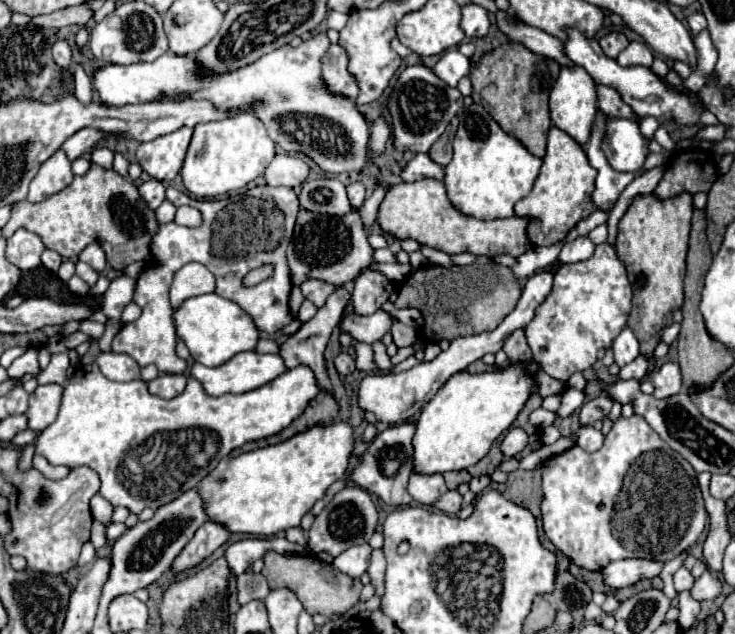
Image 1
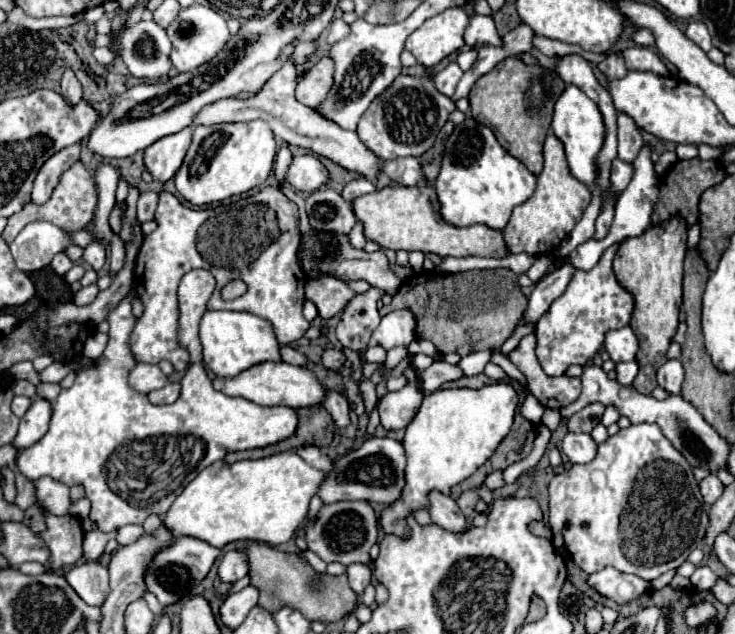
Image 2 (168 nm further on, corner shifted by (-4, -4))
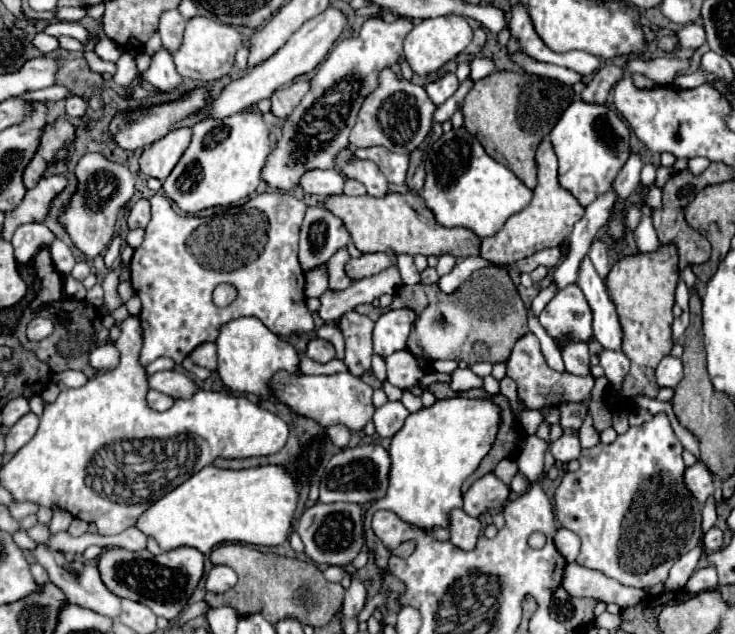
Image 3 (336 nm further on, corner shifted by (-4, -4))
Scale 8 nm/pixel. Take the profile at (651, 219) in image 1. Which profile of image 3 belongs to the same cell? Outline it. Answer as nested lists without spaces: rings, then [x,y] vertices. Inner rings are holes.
[[[661,246],[655,254],[637,254],[621,258],[609,272],[605,286],[611,302],[617,308],[617,316],[623,330],[621,352],[631,360],[631,370],[623,378],[623,388],[619,390],[619,400],[627,402],[635,396],[655,398],[659,386],[655,382],[655,368],[661,358],[669,356],[673,348],[671,324],[673,324],[673,302],[675,286],[679,282],[677,270],[677,248]]]

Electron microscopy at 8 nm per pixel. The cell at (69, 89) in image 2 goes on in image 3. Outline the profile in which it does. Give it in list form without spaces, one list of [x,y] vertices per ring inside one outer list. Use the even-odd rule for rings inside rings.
[[[73,96],[73,98],[69,98],[69,100],[65,102],[65,110],[67,110],[69,116],[73,116],[73,118],[81,118],[81,116],[85,116],[87,102],[85,102],[81,96]]]

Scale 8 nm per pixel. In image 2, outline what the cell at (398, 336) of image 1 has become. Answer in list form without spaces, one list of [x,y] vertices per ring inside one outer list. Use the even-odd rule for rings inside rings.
[[[395,346],[395,348],[391,348],[389,352],[387,352],[387,360],[385,360],[385,366],[387,368],[395,368],[405,356],[409,354],[409,350],[407,350],[407,346]]]

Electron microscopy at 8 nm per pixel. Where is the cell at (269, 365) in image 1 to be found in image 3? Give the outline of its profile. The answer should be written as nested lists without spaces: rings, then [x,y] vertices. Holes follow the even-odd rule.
[[[277,372],[273,378],[273,390],[277,400],[287,404],[297,414],[319,422],[323,428],[331,424],[343,424],[351,432],[361,432],[375,412],[375,406],[371,402],[373,388],[365,380],[349,372],[333,376],[307,376],[307,374],[295,376],[287,372]]]

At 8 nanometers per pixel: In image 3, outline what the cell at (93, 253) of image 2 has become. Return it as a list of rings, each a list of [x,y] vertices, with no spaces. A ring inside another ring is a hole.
[[[87,152],[77,160],[75,178],[77,178],[77,190],[57,220],[69,234],[71,242],[87,258],[95,258],[109,246],[115,232],[117,214],[121,206],[125,206],[135,192],[135,180],[127,166],[111,162],[99,152]]]

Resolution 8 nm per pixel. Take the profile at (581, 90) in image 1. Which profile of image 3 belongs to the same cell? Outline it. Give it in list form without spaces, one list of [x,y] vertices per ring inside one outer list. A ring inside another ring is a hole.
[[[575,100],[561,116],[561,120],[553,126],[551,130],[551,144],[555,148],[555,154],[559,158],[559,186],[563,186],[565,190],[569,190],[577,202],[581,206],[589,206],[595,198],[599,198],[601,194],[605,194],[613,182],[615,182],[615,174],[619,174],[619,170],[625,166],[631,148],[629,148],[629,130],[627,124],[623,122],[623,118],[607,108],[607,106],[599,106],[599,104],[587,104],[583,100]]]

